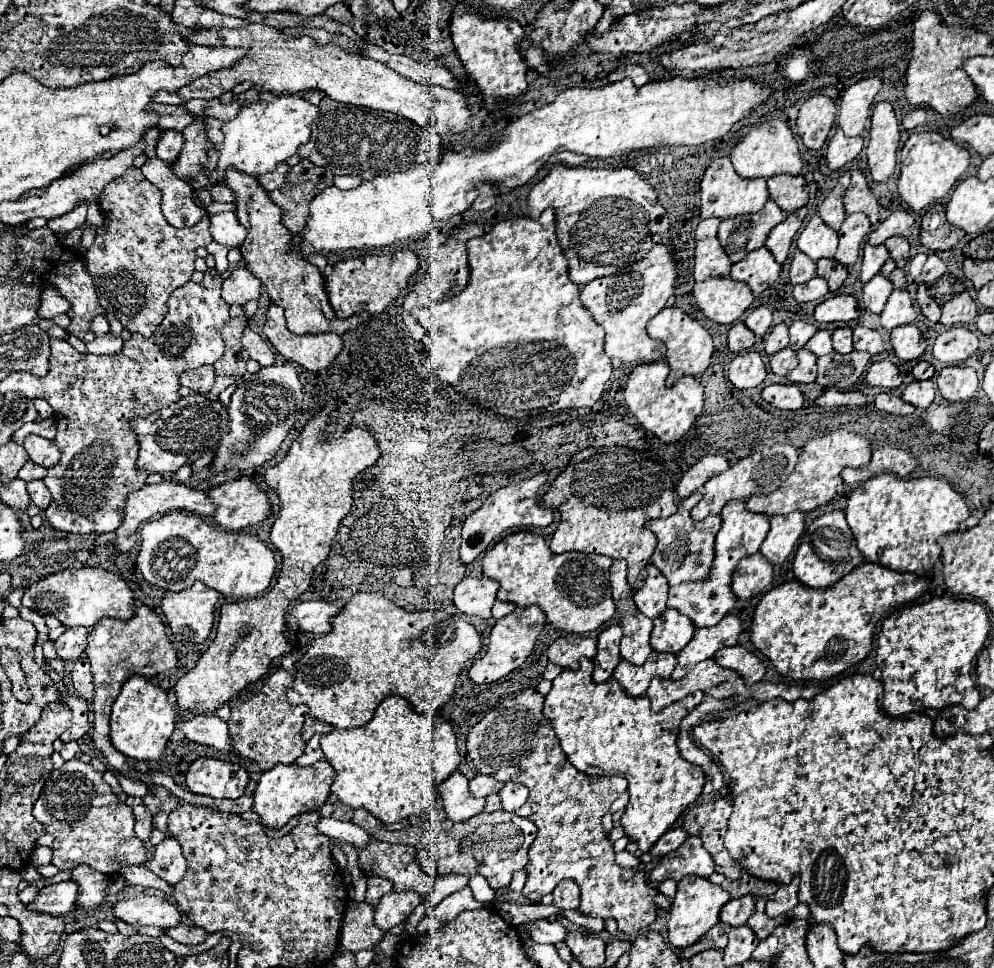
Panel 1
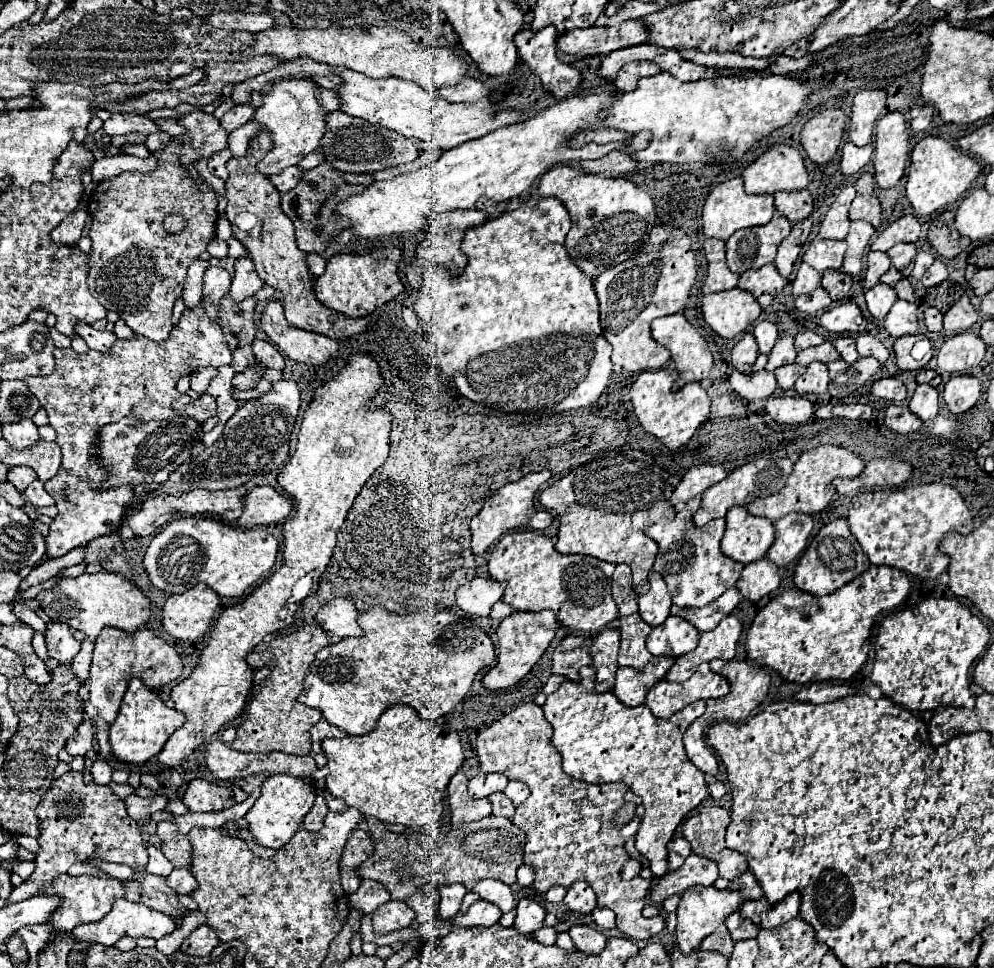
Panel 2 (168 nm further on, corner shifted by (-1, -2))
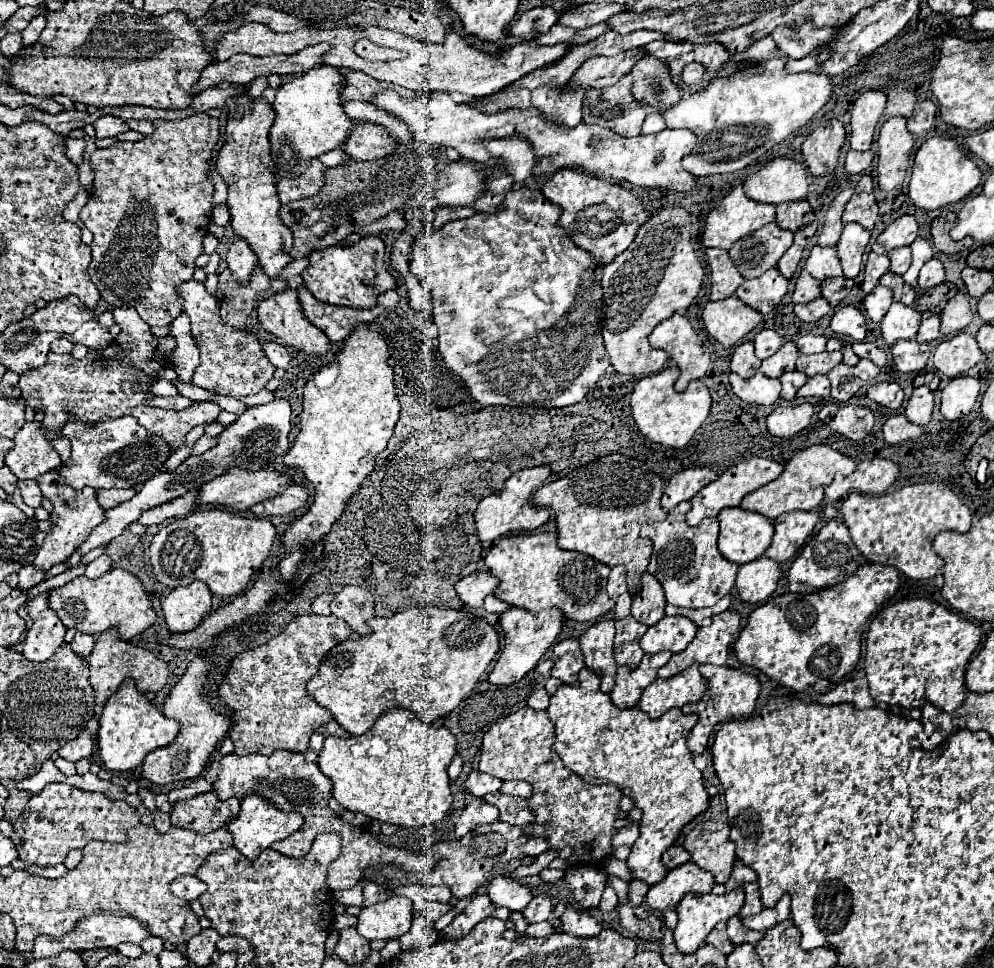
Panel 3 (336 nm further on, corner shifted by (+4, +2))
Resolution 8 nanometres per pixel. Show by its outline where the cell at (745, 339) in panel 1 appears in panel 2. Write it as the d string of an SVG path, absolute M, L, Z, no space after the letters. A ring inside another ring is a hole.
M747 333L747 335L743 335L743 339L733 347L733 353L731 353L733 367L735 367L737 371L741 371L741 373L751 373L757 355L759 355L759 351L757 351L755 337L753 337L751 333Z

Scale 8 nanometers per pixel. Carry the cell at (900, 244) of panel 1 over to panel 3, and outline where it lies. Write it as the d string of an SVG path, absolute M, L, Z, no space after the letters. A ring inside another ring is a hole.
M896 247L892 251L888 251L888 257L890 257L890 271L892 273L898 273L898 275L904 275L912 263L912 257L910 257L910 247Z

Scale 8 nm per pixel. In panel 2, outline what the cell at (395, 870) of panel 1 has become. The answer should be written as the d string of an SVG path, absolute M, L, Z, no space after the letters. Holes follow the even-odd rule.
M417 891L407 899L407 905L415 911L415 919L419 923L427 923L427 921L433 921L437 915L437 897L429 897L429 895L419 895Z

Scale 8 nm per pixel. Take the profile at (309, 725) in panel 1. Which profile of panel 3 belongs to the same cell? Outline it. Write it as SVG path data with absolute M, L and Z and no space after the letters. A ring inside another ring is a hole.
M330 721L330 723L322 725L322 727L318 727L316 731L322 733L322 735L336 735L336 737L346 737L346 735L348 735L336 721Z

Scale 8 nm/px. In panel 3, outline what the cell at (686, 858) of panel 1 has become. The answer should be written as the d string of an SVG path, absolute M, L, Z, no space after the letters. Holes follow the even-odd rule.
M688 861L668 871L660 883L652 885L646 893L646 903L650 909L662 911L666 907L674 907L684 897L684 893L710 893L712 885L714 877L710 871L702 871L696 863Z

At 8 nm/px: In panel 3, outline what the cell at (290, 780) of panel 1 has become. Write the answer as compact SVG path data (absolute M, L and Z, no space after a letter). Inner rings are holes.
M248 795L248 797L242 799L238 817L228 823L228 831L234 835L236 849L242 855L246 855L248 859L256 859L256 855L260 855L262 849L270 847L274 841L280 841L280 839L292 835L296 829L302 827L302 823L304 823L304 817L300 813L282 811L282 809L274 807L268 799L264 799L260 795Z

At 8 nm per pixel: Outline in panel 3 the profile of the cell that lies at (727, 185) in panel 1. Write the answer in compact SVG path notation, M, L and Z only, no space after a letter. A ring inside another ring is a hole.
M736 185L724 199L716 201L716 209L712 209L706 217L706 227L702 235L704 247L722 247L728 249L736 239L750 235L752 231L764 227L766 223L774 221L776 207L772 203L756 203L754 199L748 199L740 185Z

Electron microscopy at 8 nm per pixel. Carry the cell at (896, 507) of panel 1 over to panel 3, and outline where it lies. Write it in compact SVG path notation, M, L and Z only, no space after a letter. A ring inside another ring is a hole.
M918 483L902 487L894 493L882 493L882 495L866 495L866 493L852 493L840 507L844 523L850 529L852 541L858 547L858 551L872 563L892 565L898 571L902 571L910 579L930 579L936 575L936 571L944 565L944 561L934 553L932 541L940 531L960 531L966 533L970 529L970 509L942 483Z

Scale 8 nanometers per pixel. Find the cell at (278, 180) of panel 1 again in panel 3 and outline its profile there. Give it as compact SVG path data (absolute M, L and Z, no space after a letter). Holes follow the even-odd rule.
M312 159L310 167L302 175L292 177L292 179L278 179L280 201L288 203L288 201L294 201L294 199L310 197L316 191L320 191L320 187L324 185L324 179L322 179L324 169L326 167L318 159Z

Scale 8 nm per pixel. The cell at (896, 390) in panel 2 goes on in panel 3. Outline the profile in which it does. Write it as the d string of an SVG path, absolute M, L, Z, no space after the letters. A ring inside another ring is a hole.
M882 381L882 383L874 383L872 387L868 387L866 395L874 401L874 403L880 403L880 405L886 405L890 409L898 409L904 401L904 393L900 389L898 383L888 383L888 381Z

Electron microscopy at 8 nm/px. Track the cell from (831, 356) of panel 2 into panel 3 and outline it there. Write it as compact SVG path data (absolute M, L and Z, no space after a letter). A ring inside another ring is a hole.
M822 351L822 353L812 353L812 355L798 355L796 361L796 369L804 371L806 375L816 375L816 373L828 373L834 365L838 365L842 361L840 351Z

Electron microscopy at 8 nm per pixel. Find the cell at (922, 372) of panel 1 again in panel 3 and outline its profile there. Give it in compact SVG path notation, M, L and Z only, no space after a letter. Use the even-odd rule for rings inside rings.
M918 373L916 379L914 379L914 387L926 385L926 387L930 387L932 391L938 389L938 383L940 383L940 379L938 379L938 375L934 375L934 373Z

